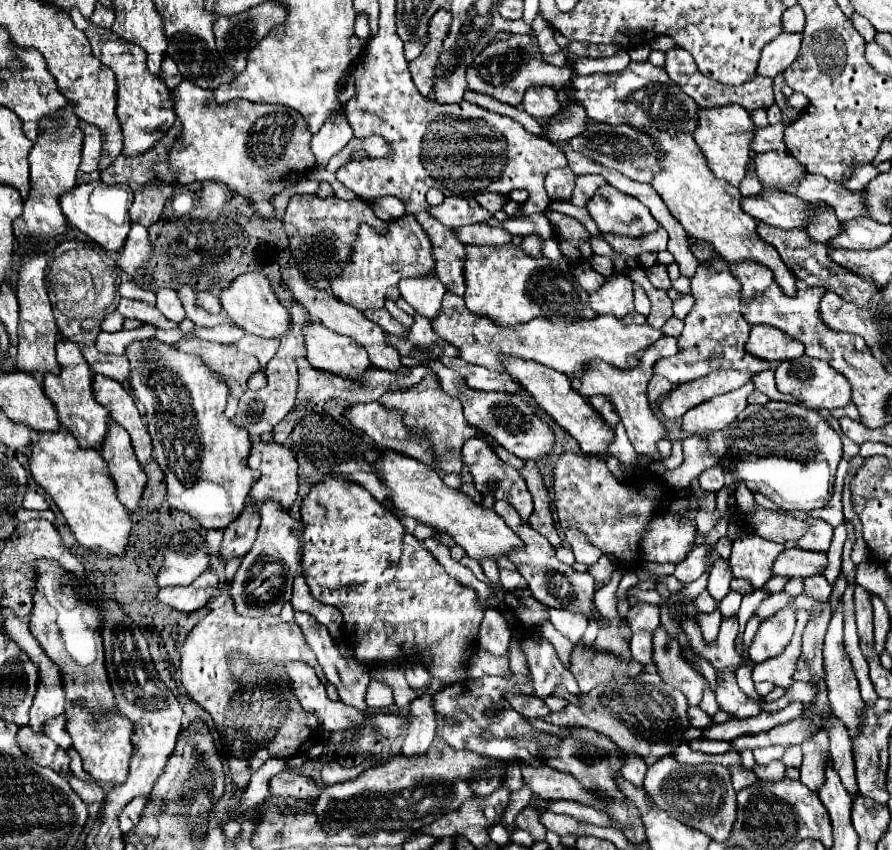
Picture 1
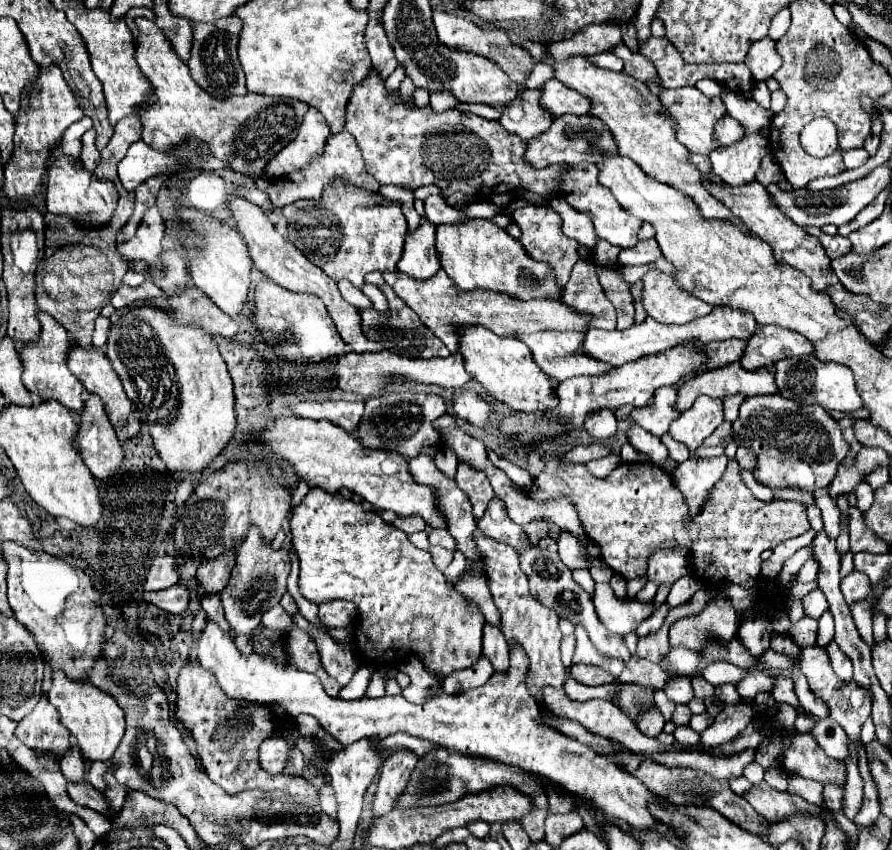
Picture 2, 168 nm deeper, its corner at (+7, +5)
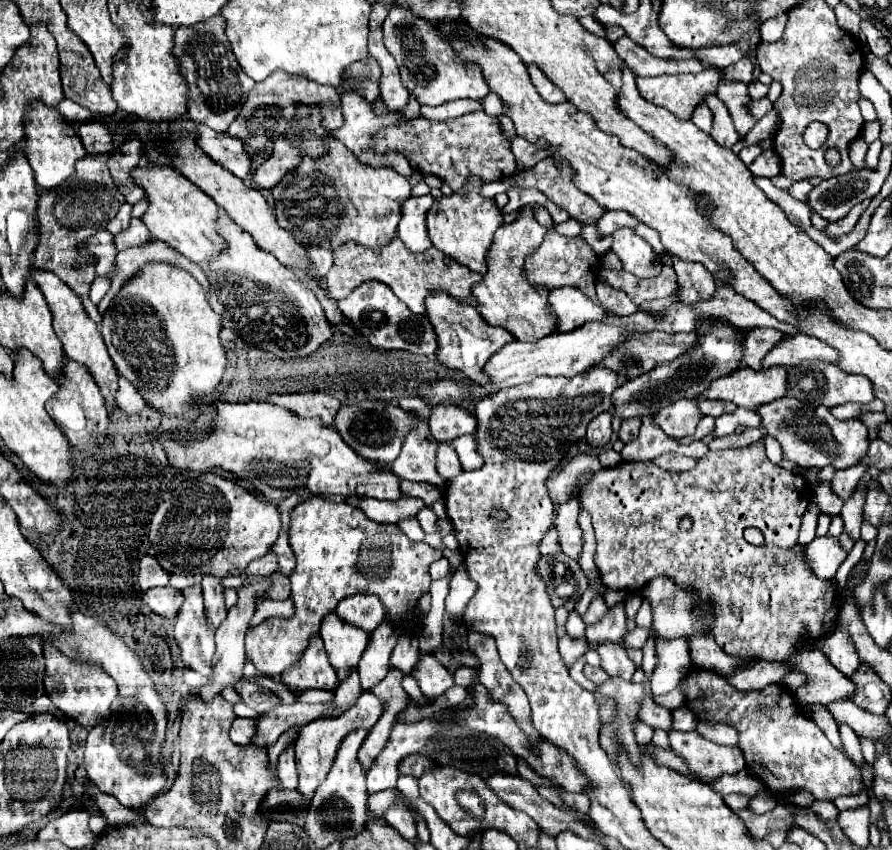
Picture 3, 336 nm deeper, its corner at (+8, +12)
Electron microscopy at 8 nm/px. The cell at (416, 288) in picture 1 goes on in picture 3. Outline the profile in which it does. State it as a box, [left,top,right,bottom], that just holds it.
[398,195,434,251]

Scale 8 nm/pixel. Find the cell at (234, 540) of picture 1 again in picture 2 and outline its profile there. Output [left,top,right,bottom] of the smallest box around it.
[197,546,237,594]

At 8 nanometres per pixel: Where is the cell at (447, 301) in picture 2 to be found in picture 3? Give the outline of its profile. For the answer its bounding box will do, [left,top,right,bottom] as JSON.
[324,237,482,313]

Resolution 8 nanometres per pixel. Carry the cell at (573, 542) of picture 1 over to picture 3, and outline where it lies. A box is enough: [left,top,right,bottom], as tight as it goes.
[428,405,476,443]

